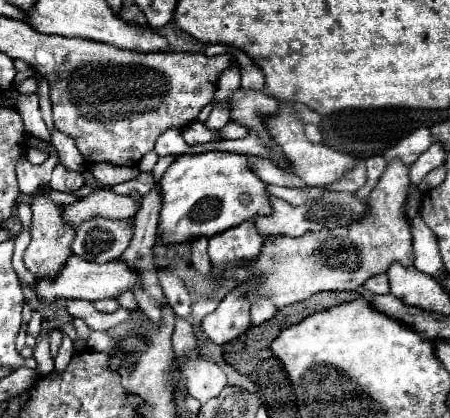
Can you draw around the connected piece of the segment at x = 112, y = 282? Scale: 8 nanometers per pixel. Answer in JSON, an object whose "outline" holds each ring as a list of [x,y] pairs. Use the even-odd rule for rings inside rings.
{"outline":[[[76,255],[68,257],[68,263],[54,275],[46,279],[38,279],[34,285],[34,291],[42,303],[54,303],[56,299],[86,299],[86,301],[98,301],[106,297],[118,297],[122,291],[130,291],[138,283],[138,273],[132,271],[128,265],[120,261],[96,265],[88,263]]]}

